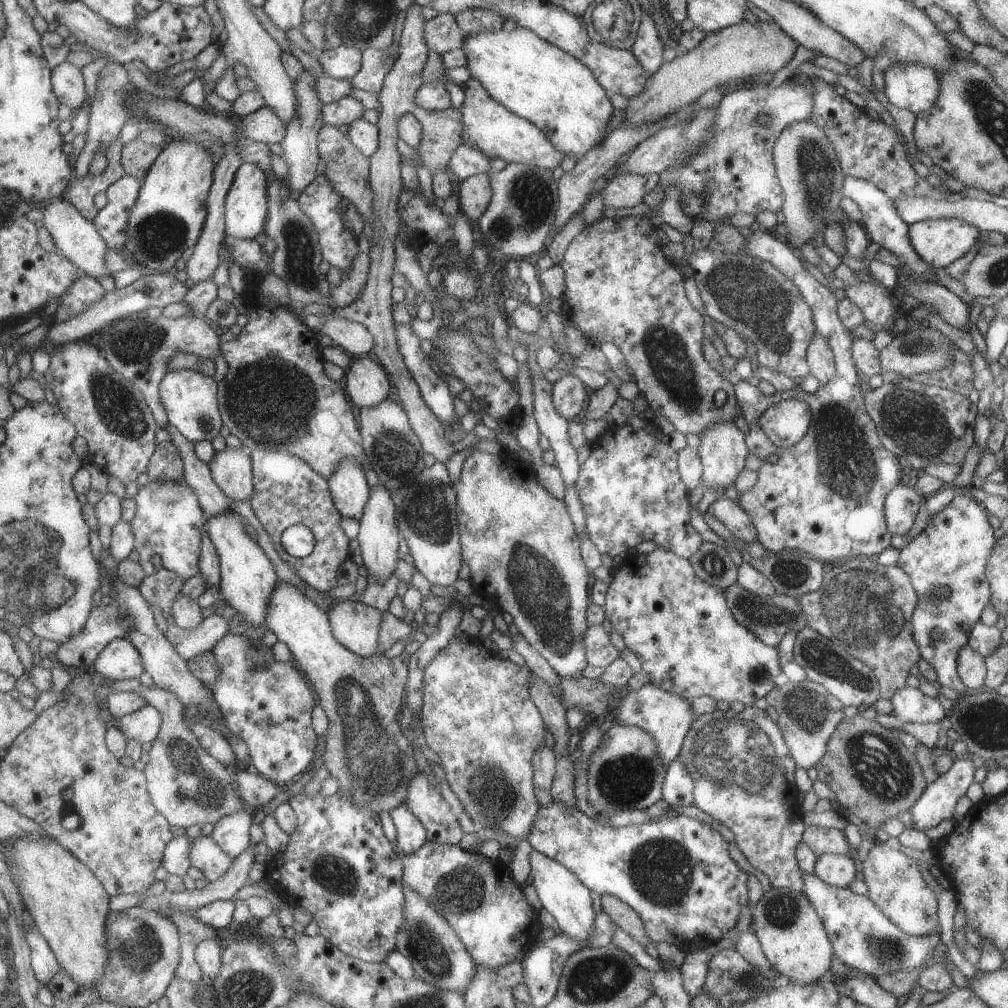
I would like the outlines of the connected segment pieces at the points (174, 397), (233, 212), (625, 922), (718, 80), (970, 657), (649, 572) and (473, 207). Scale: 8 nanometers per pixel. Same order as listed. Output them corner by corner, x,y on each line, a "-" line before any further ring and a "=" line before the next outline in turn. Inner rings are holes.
182,369
169,371
162,381
160,392
170,422
189,440
197,444
219,436
224,426
218,398
219,382
205,373
=
244,163
237,172
233,187
227,196
226,234
237,239
255,239
266,231
270,215
268,173
261,165
=
601,895
600,898
602,910
612,919
612,922
644,948
649,938
642,924
642,918
615,896
=
743,20
715,33
709,33
695,49
664,64
647,80
646,90
628,100
623,125
653,123
697,99
703,92
728,81
743,81
762,73
774,74
794,57
797,44
775,22
751,25
=
966,644
958,653
957,673
968,692
982,689
986,678
984,658
=
657,548
650,554
635,553
631,556
624,556
623,562
619,564
618,568
612,569
611,573
613,574
613,580
611,580
611,583
608,585
607,593
605,594
605,604
602,606
604,614
609,619
612,630
623,637
625,647
629,649
641,663
641,670
644,670
649,675
650,684
674,696
679,696
687,700
706,695
711,699
722,699
727,701
727,703
739,701
741,704
745,705
745,707
751,707
755,700
764,698
776,686
774,684
775,678
777,678
777,675
781,672
777,648
766,646
749,632
747,628
739,625
727,607
724,592
697,578
688,559
680,558
673,552
=
481,174
457,182
462,212
473,223
478,223
486,214
494,198
490,178
487,174

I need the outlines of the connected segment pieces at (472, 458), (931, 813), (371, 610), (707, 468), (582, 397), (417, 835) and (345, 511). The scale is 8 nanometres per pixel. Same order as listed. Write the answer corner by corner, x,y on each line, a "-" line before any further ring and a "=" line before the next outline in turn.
473,450
472,454
465,460
459,480
454,483
454,490
458,497
458,516
460,521
460,532
462,535
462,554
464,562
471,571
471,584
477,589
476,596
487,604
495,604
503,612
509,613
514,624
522,636
555,668
555,671
563,679
581,679
583,677
583,666
585,666
584,636
589,630
586,620
587,604
587,572
582,556
582,540
580,539
575,524
571,520
569,508
562,499
552,496
538,480
537,473
532,465
525,466
525,462
514,453
504,450
501,454
493,455
487,452
=
965,756
954,757
947,772
927,783
921,797
909,809
914,828
923,831
952,818
957,800
973,782
975,764
=
340,600
328,612
335,637
346,648
368,658
382,650
380,637
384,613
377,608
353,601
=
733,422
716,423
700,436
697,448
702,467
702,489
717,488
724,492
731,483
735,483
737,474
744,468
748,451
744,442
744,435
734,426
=
572,370
566,373
555,382
553,399
557,411
571,422
584,414
589,390
=
407,804
391,811
390,817
398,830
396,846
401,848
403,853
415,854
427,844
429,841
427,828
=
346,457
328,480
335,505
342,516
360,522
372,490
360,461

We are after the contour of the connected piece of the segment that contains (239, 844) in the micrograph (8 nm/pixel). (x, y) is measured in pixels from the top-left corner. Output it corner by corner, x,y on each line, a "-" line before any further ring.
242,809
221,818
215,825
211,837
233,859
243,855
253,844
251,840
252,810

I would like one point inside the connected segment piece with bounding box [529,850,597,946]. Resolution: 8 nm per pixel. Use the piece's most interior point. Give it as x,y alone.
561,892

